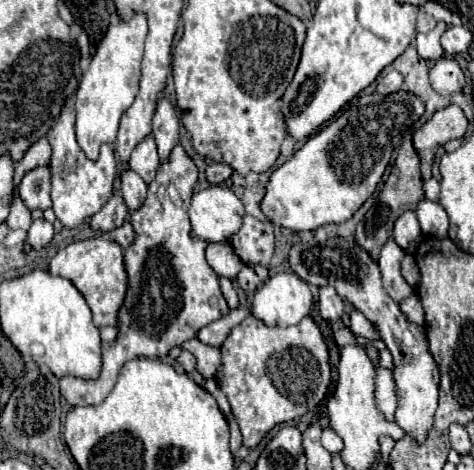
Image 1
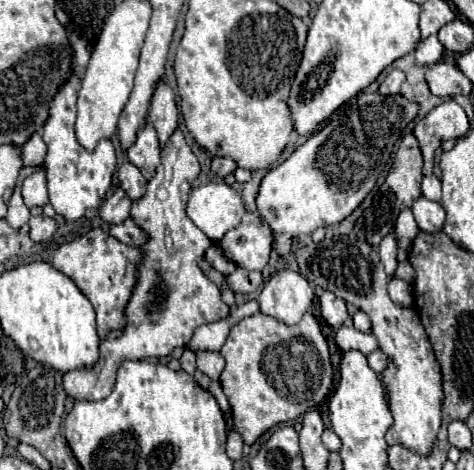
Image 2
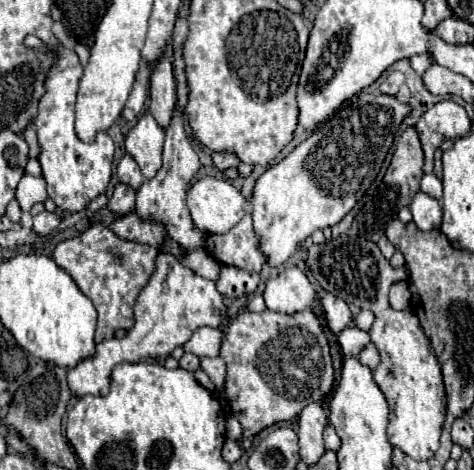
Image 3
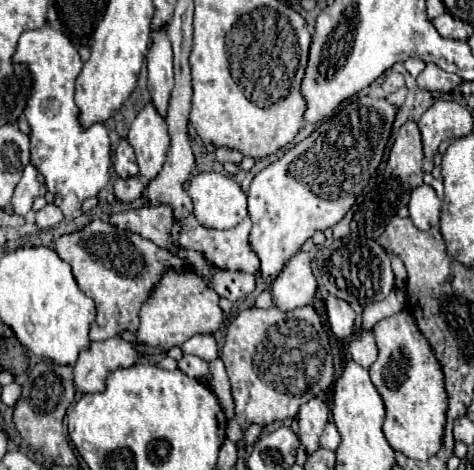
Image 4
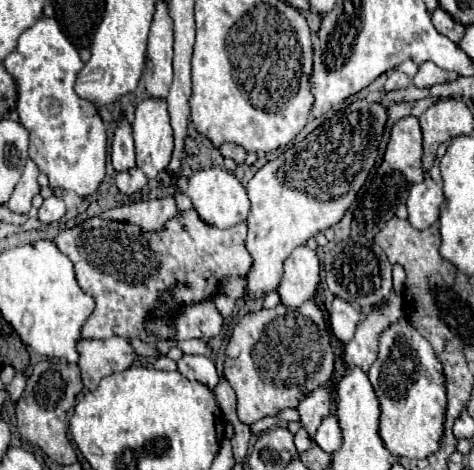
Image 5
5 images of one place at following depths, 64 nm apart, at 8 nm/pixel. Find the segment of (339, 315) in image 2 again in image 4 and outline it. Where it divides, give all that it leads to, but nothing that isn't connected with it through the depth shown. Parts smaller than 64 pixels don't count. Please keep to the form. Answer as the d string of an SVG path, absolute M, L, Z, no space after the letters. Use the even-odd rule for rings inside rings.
M328 296L326 298L326 316L328 316L328 324L330 330L336 338L346 338L348 334L352 334L354 330L354 310L350 308L348 302L336 298L336 296Z

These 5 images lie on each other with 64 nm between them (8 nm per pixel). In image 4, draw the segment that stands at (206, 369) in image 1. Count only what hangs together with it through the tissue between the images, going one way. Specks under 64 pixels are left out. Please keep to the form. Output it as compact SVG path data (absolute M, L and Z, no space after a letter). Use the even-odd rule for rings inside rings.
M220 358L208 362L210 366L210 376L212 376L212 390L224 410L224 414L228 418L234 416L234 400L232 400L232 394L230 394L230 382L228 382L228 376L226 376L226 370L224 370L224 362Z

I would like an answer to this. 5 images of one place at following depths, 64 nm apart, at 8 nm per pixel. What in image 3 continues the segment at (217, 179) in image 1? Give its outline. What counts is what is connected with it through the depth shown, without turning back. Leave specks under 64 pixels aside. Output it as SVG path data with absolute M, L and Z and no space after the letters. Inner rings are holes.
M216 152L216 154L212 154L212 160L214 160L214 166L220 170L220 172L224 172L224 170L228 170L228 168L236 168L238 166L238 158L234 156L234 154L230 154L230 152Z

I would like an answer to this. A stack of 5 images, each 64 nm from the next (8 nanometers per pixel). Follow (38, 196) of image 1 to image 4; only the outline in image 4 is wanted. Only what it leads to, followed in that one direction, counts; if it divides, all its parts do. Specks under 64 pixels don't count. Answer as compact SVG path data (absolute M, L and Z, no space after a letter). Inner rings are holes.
M28 164L24 168L22 180L18 182L14 198L12 198L12 206L14 206L16 214L20 214L20 216L28 214L32 210L34 198L36 196L44 196L44 192L46 192L46 186L36 180L36 168L32 164Z

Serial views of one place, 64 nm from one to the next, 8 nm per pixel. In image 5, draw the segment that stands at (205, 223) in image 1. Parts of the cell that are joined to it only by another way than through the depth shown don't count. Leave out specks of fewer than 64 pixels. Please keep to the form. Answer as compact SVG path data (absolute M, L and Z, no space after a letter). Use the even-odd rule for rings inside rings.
M208 168L208 170L194 172L190 176L186 194L192 198L194 210L198 212L200 220L216 228L232 228L244 222L250 212L250 200L246 196L246 188L236 180L232 172L222 170L222 168Z

